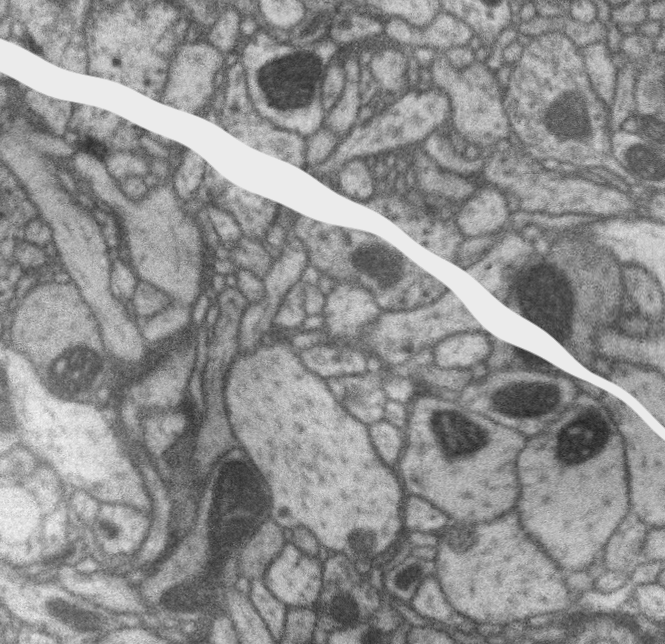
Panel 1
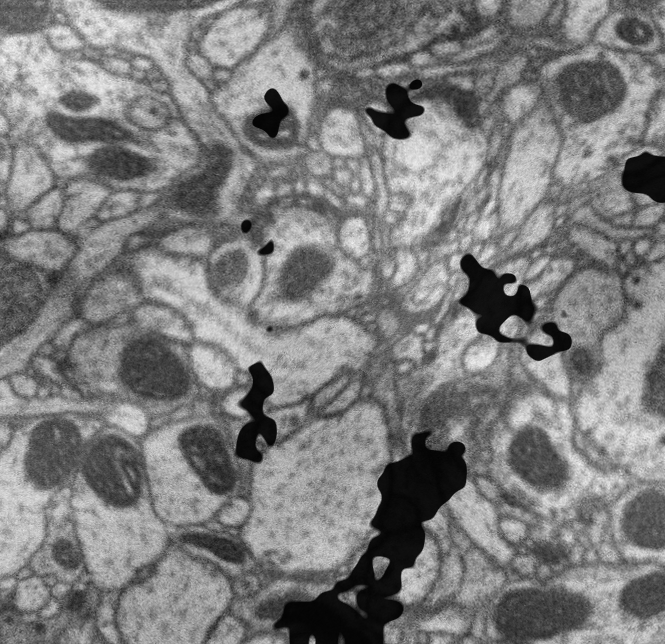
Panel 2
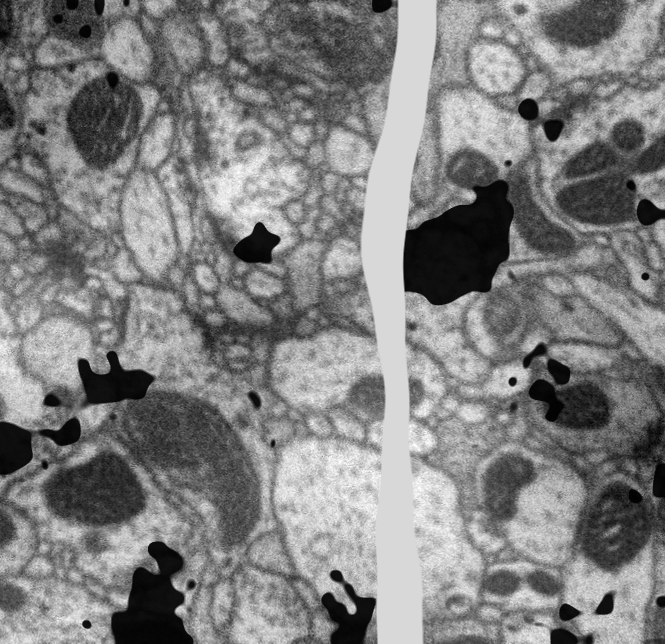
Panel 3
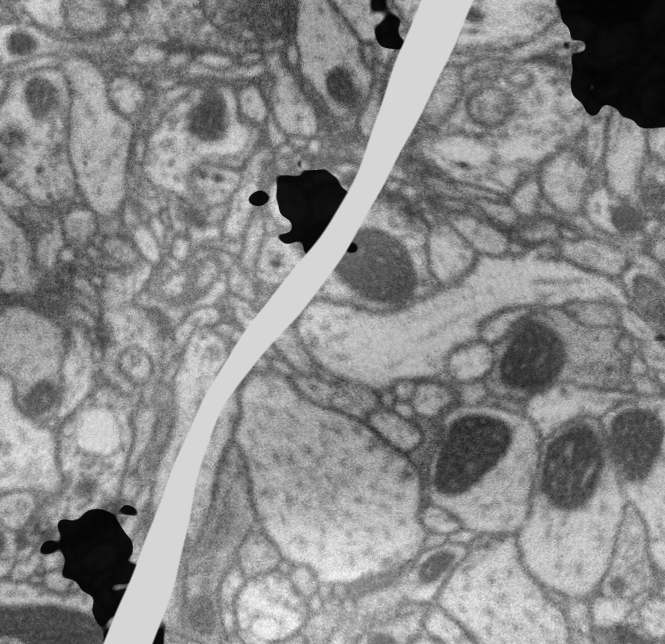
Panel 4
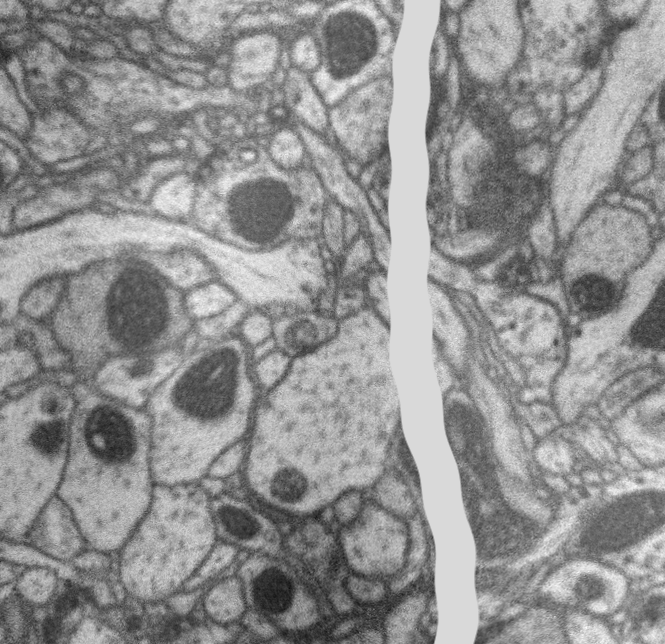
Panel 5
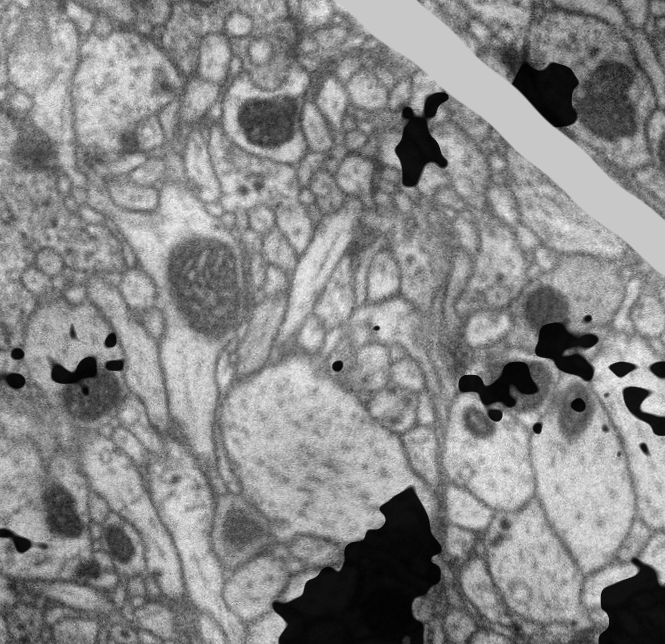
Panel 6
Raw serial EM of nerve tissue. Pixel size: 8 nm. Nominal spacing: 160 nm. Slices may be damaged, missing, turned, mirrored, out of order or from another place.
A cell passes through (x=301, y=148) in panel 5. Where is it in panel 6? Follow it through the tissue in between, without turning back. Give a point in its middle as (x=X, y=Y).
(x=354, y=175)

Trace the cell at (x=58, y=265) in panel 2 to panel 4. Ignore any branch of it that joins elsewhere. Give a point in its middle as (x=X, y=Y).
(x=602, y=259)

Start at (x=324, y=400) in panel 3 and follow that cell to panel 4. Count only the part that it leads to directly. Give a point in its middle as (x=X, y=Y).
(x=350, y=344)

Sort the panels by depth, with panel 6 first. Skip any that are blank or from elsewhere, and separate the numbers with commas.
6, 1, 5, 4, 2, 3

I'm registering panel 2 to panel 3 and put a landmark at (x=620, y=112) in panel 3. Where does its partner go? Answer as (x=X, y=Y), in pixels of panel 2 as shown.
(x=95, y=82)

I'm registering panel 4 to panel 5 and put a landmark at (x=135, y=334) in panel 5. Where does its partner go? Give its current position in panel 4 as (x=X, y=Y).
(x=538, y=367)

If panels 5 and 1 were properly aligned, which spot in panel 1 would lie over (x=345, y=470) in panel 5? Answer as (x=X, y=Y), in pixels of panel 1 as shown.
(x=315, y=523)

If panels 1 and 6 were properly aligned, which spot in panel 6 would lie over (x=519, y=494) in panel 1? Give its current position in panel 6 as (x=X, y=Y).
(x=537, y=495)

